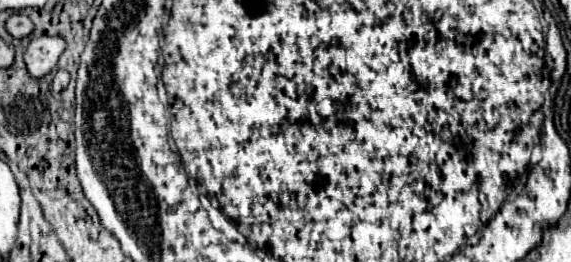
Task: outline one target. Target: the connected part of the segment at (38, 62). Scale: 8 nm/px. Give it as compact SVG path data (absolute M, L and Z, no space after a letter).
M37 37L25 49L25 65L31 77L45 77L55 67L59 55L65 51L65 41L61 37Z

